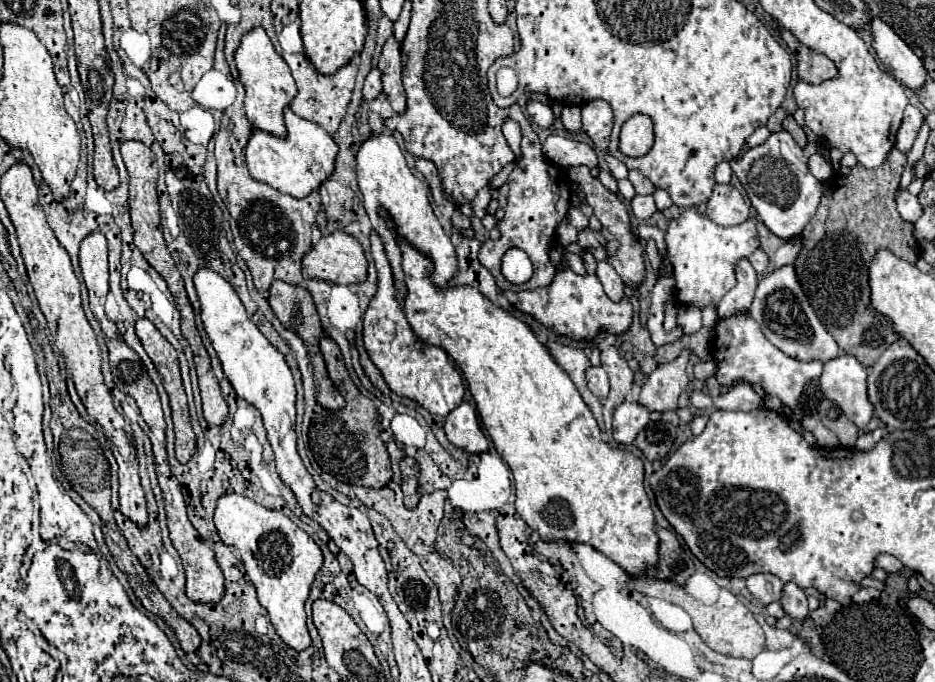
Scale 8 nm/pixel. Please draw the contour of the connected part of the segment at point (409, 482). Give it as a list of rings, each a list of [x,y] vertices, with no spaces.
[[[402,458],[400,460],[400,472],[402,472],[402,492],[404,492],[404,506],[416,508],[420,494],[418,494],[418,462],[414,458]]]

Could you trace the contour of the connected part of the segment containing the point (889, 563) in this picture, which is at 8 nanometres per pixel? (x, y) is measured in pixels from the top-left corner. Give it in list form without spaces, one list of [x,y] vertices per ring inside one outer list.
[[[880,554],[880,556],[876,556],[874,566],[876,566],[876,568],[882,568],[882,570],[886,570],[886,572],[900,572],[902,562],[900,562],[898,558],[890,556],[890,554]]]

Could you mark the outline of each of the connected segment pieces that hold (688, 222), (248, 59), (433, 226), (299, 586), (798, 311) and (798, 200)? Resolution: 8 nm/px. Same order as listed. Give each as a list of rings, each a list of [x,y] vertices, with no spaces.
[[[688,208],[676,220],[670,222],[670,226],[666,230],[666,246],[668,246],[668,258],[670,258],[672,268],[674,268],[676,300],[680,304],[694,304],[698,308],[704,308],[710,304],[718,304],[720,298],[736,284],[734,264],[740,258],[748,258],[760,246],[760,240],[758,240],[756,224],[752,220],[746,220],[738,226],[718,226],[710,218],[698,214],[694,208]]]
[[[254,28],[246,36],[242,36],[240,46],[234,52],[234,60],[236,60],[236,68],[240,72],[240,80],[246,88],[244,106],[246,106],[246,116],[248,116],[250,124],[254,128],[270,132],[274,136],[284,136],[286,126],[284,126],[282,110],[296,96],[296,84],[294,84],[294,78],[292,78],[286,62],[274,50],[264,28]]]
[[[370,134],[356,152],[356,176],[358,176],[360,192],[364,196],[364,208],[366,208],[368,216],[370,216],[374,232],[378,232],[378,236],[384,242],[386,256],[390,260],[392,270],[394,270],[398,296],[404,298],[404,294],[406,294],[404,272],[400,268],[402,252],[400,252],[400,248],[398,248],[398,244],[394,240],[394,234],[390,234],[384,220],[378,216],[378,206],[384,206],[390,212],[390,216],[394,218],[394,224],[396,224],[396,232],[406,242],[410,242],[420,252],[432,256],[432,260],[434,260],[432,282],[438,284],[438,286],[446,286],[448,280],[456,274],[454,246],[452,246],[448,234],[444,234],[438,218],[434,216],[434,210],[432,210],[430,200],[428,200],[428,184],[422,182],[420,178],[416,178],[412,174],[412,170],[406,166],[404,154],[402,154],[396,138],[390,136],[390,134]]]
[[[224,494],[216,502],[214,524],[220,540],[240,552],[246,574],[258,592],[258,602],[266,608],[276,634],[298,652],[308,648],[310,634],[306,630],[304,602],[324,562],[318,544],[286,514],[268,510],[240,494]]]
[[[782,266],[782,268],[772,270],[770,274],[762,276],[748,314],[758,322],[764,336],[776,348],[780,348],[784,354],[788,354],[796,360],[826,362],[826,360],[832,360],[838,356],[838,344],[826,332],[824,324],[818,320],[816,312],[812,310],[810,302],[806,300],[806,294],[802,292],[802,286],[798,284],[794,266]]]
[[[786,130],[770,134],[764,144],[750,148],[736,164],[730,164],[730,168],[742,182],[752,206],[770,232],[784,240],[802,234],[820,204],[820,182],[810,174],[808,158],[804,158],[802,148]]]

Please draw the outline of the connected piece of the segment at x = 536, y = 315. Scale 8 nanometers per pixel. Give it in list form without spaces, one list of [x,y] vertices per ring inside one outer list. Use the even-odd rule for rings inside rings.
[[[562,270],[556,272],[556,278],[550,286],[546,288],[536,288],[536,290],[526,290],[526,292],[504,292],[510,302],[516,304],[518,310],[530,314],[534,320],[540,324],[556,330],[558,334],[564,334],[574,340],[582,338],[594,338],[600,328],[606,328],[608,334],[622,334],[628,330],[632,322],[632,306],[624,298],[622,302],[612,302],[604,290],[600,280],[594,274],[588,276],[578,276],[572,270]]]

